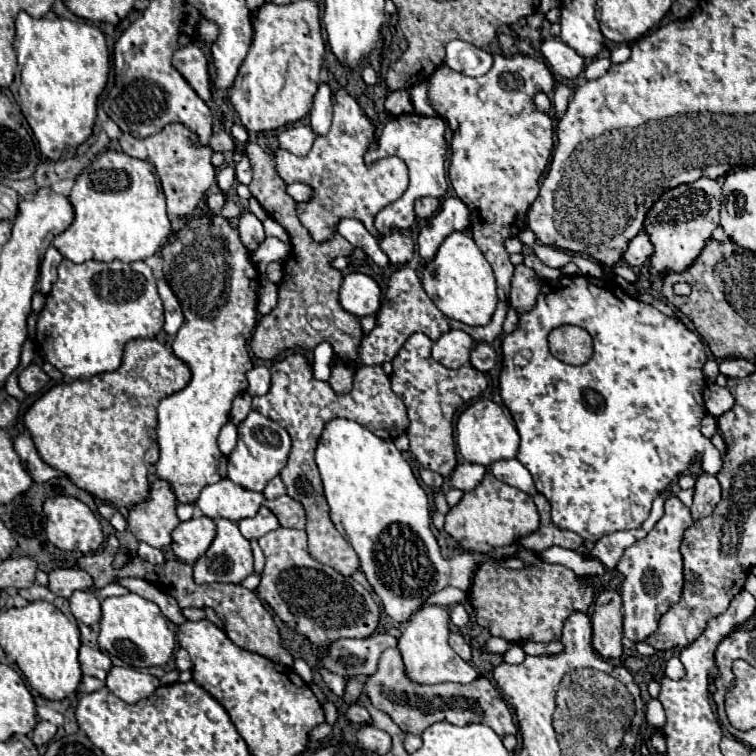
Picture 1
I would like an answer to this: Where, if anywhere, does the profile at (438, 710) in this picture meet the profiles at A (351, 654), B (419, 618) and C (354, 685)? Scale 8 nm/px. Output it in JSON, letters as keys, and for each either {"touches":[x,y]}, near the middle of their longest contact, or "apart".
{"A":{"touches":[379,660]},"B":{"touches":[428,684]},"C":{"touches":[363,685]}}

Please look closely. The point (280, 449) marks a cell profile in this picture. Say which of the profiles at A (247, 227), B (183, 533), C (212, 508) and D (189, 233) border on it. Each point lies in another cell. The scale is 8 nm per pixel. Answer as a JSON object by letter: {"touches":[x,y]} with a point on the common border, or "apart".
{"A":"apart","B":"apart","C":{"touches":[243,486]},"D":{"touches":[227,466]}}

